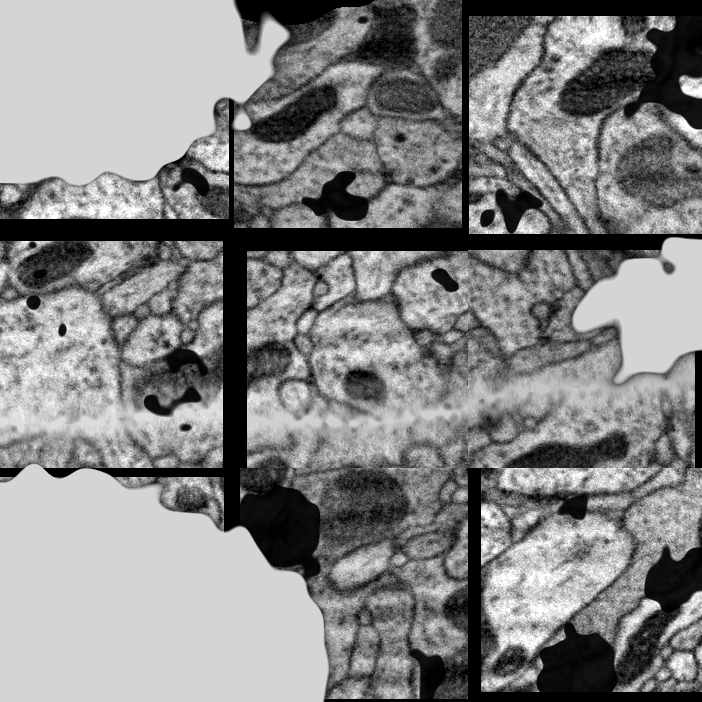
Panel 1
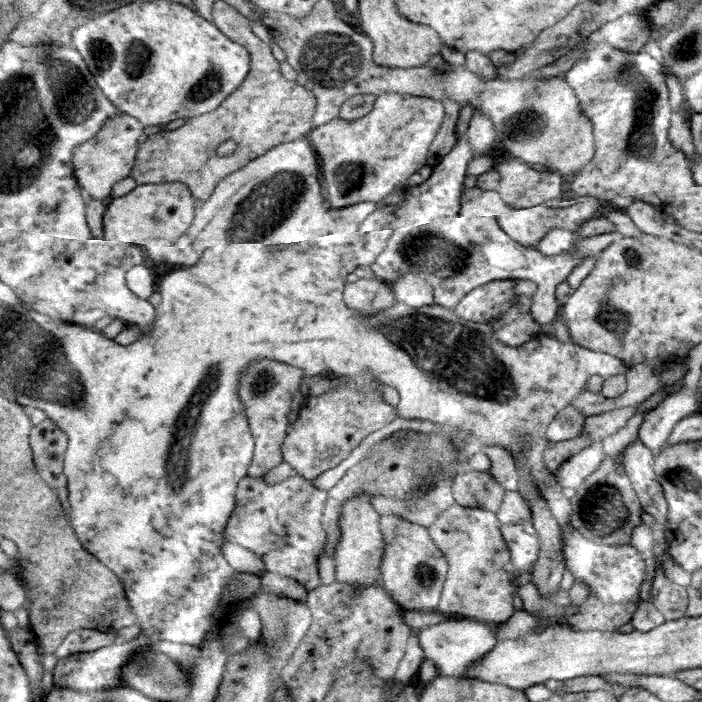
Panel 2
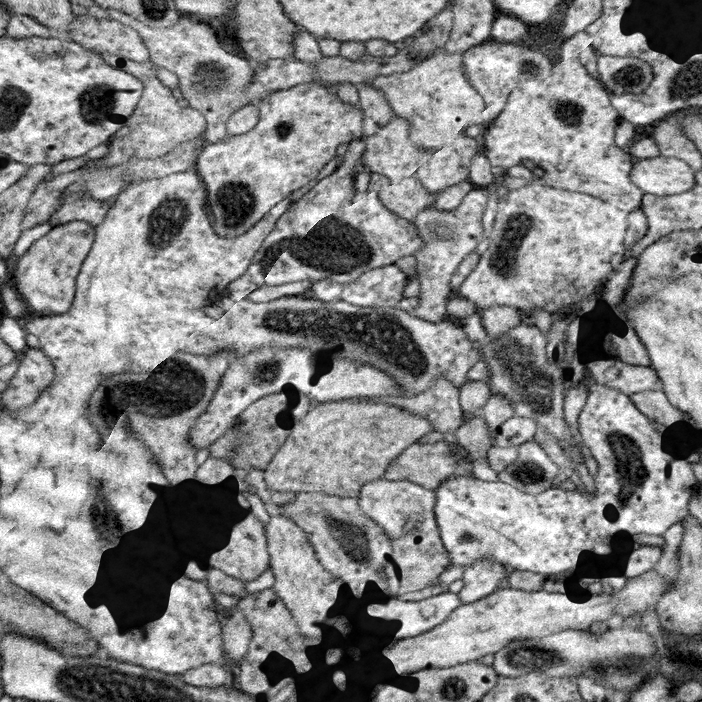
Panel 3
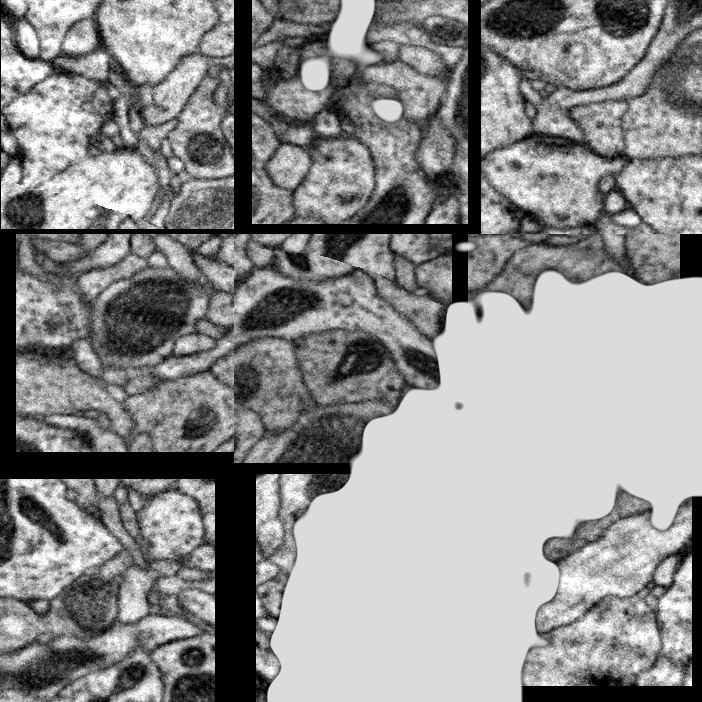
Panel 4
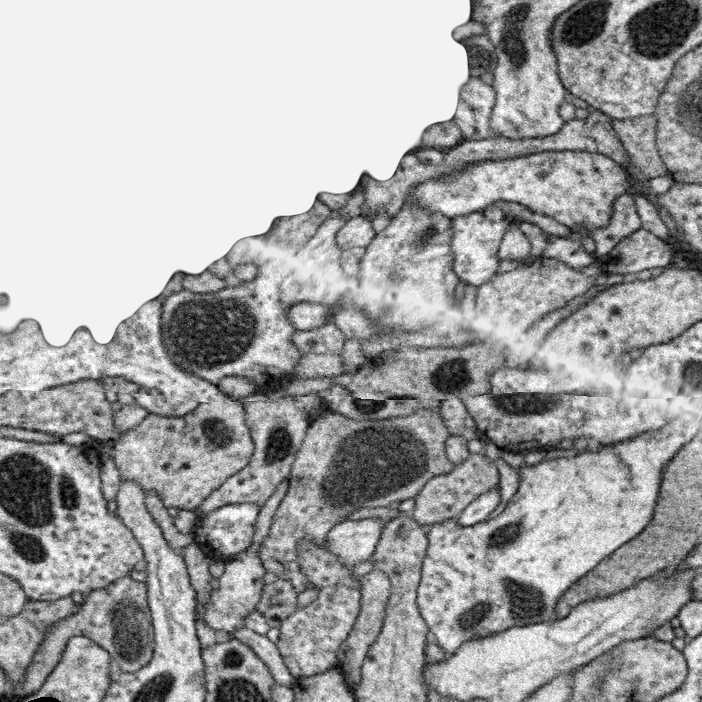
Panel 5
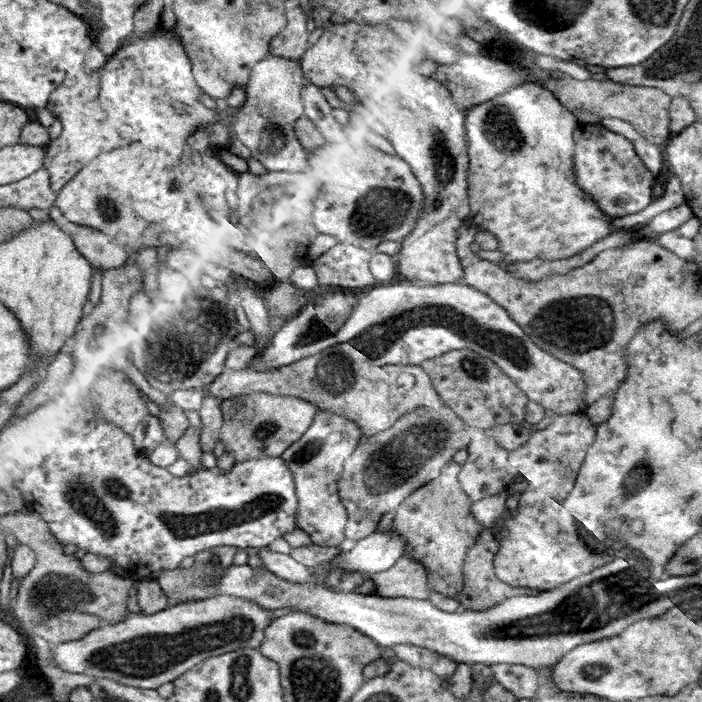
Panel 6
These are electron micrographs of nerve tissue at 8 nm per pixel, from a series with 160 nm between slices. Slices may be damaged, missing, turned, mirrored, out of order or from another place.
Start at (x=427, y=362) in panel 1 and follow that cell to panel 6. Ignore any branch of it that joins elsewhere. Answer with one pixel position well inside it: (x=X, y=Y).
(x=416, y=114)

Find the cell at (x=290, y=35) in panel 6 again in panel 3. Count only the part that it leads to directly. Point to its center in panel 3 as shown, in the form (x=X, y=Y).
(x=376, y=113)

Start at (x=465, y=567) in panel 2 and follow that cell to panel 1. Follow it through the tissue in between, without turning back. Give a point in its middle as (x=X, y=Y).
(x=261, y=468)

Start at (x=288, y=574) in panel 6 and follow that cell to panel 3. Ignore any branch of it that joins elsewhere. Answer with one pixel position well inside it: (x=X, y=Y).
(x=481, y=579)

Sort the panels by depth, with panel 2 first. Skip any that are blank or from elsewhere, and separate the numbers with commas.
2, 3, 6, 4, 5, 1

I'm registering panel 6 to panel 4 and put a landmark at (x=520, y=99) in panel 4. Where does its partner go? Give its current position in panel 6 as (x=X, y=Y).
(x=561, y=86)

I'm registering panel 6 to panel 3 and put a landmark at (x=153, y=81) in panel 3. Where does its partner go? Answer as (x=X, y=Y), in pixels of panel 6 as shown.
(x=488, y=3)

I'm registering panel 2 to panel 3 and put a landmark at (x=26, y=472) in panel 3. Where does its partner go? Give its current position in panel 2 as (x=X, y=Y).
(x=129, y=420)

